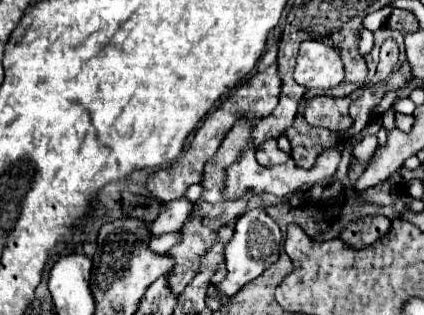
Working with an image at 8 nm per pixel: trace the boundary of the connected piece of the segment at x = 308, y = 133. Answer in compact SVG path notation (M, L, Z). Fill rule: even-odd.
M299 110L293 128L289 128L285 134L289 136L293 146L291 158L301 168L311 168L319 150L331 148L335 146L335 142L341 140L341 134L331 134L325 128L311 128L303 118L303 110Z

